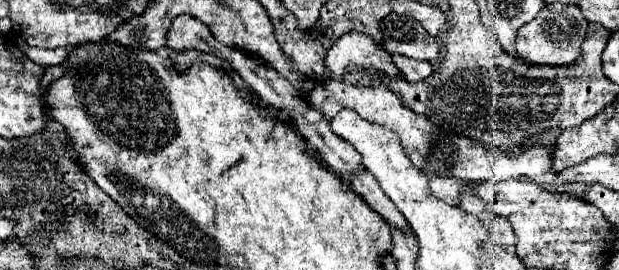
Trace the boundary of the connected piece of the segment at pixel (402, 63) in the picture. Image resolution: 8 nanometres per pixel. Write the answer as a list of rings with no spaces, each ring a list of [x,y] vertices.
[[[392,56],[392,62],[396,64],[396,68],[402,72],[402,76],[408,82],[418,82],[418,80],[424,80],[432,74],[430,62],[418,62],[418,60],[404,58],[404,56]]]

